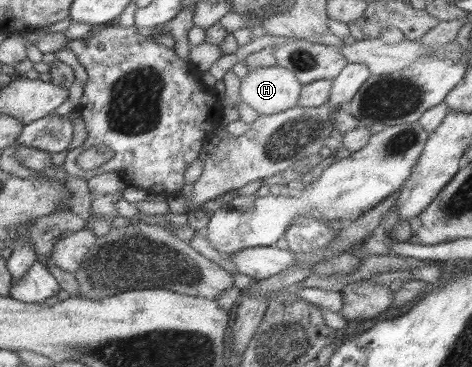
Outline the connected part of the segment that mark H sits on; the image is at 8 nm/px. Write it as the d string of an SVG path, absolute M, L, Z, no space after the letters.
M277 66L248 72L239 83L239 101L259 116L278 113L294 107L302 84L288 69Z

